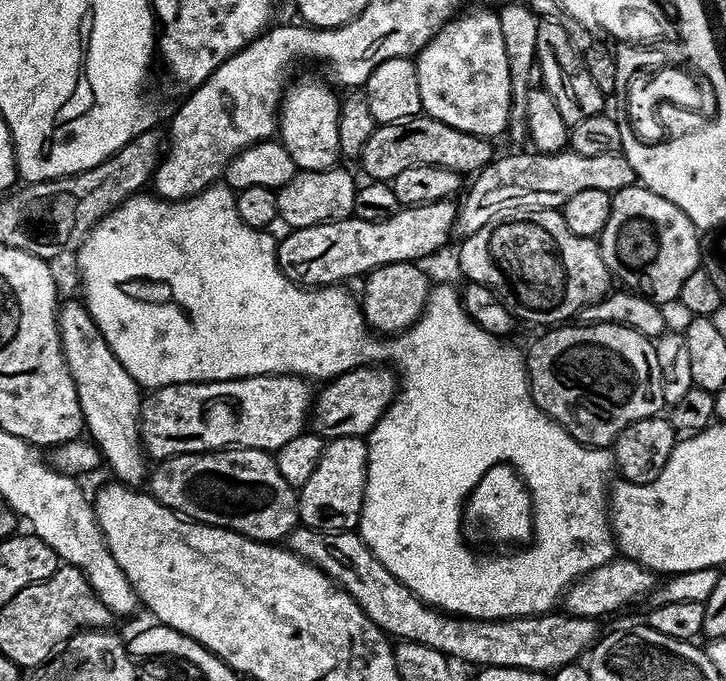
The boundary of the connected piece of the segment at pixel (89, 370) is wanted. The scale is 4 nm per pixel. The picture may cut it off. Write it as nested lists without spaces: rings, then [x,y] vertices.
[[[79,299],[68,300],[59,305],[58,323],[60,325],[60,345],[64,348],[64,361],[68,363],[70,374],[74,378],[74,386],[78,394],[80,409],[84,415],[84,426],[87,435],[93,444],[100,449],[103,463],[113,472],[119,483],[129,486],[140,486],[146,480],[146,468],[144,472],[144,460],[146,453],[140,443],[140,405],[142,403],[142,389],[134,378],[118,362],[118,358],[110,350],[106,338],[98,330],[98,326],[92,321],[87,307]]]

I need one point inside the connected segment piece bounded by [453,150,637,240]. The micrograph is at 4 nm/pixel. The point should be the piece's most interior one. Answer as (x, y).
(532, 179)

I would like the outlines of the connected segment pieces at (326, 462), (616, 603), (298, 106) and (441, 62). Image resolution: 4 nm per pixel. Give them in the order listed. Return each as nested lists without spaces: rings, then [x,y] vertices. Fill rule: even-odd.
[[[365,437],[334,438],[325,443],[322,458],[318,458],[318,467],[306,481],[306,486],[298,489],[300,501],[300,524],[306,528],[323,532],[351,532],[359,529],[360,515],[364,509],[364,491],[368,481],[368,441]]]
[[[616,554],[611,560],[602,562],[602,566],[596,566],[594,570],[582,574],[574,583],[569,584],[562,596],[562,608],[569,616],[599,621],[600,616],[620,612],[643,596],[644,599],[651,597],[657,587],[657,573],[651,572],[646,566],[634,562],[626,555]]]
[[[320,80],[289,83],[283,93],[278,113],[278,139],[286,146],[297,169],[326,170],[337,167],[341,159],[338,146],[338,110],[340,100]]]
[[[476,8],[473,12],[467,12],[453,16],[440,27],[424,49],[414,57],[422,112],[423,115],[438,118],[438,122],[446,122],[446,126],[454,126],[454,130],[496,138],[499,132],[503,133],[507,129],[508,116],[511,114],[510,65],[507,62],[506,47],[495,11]]]

